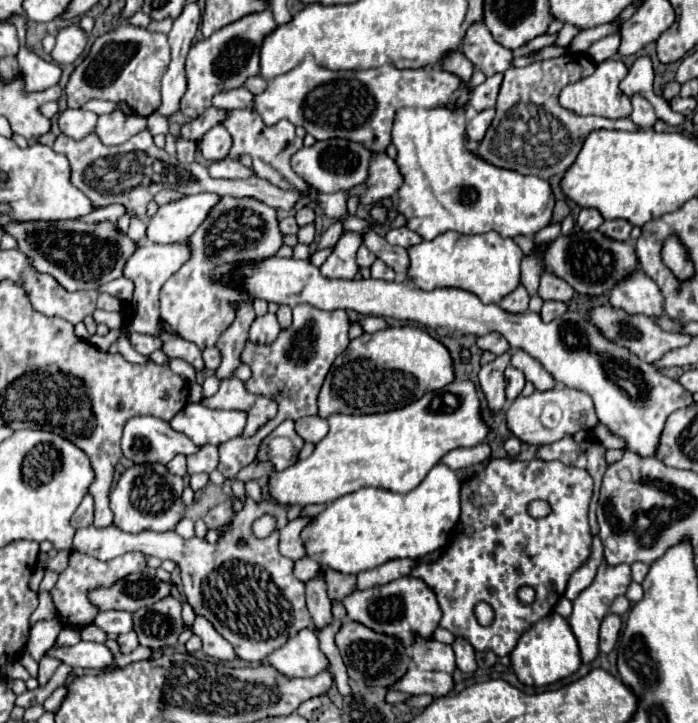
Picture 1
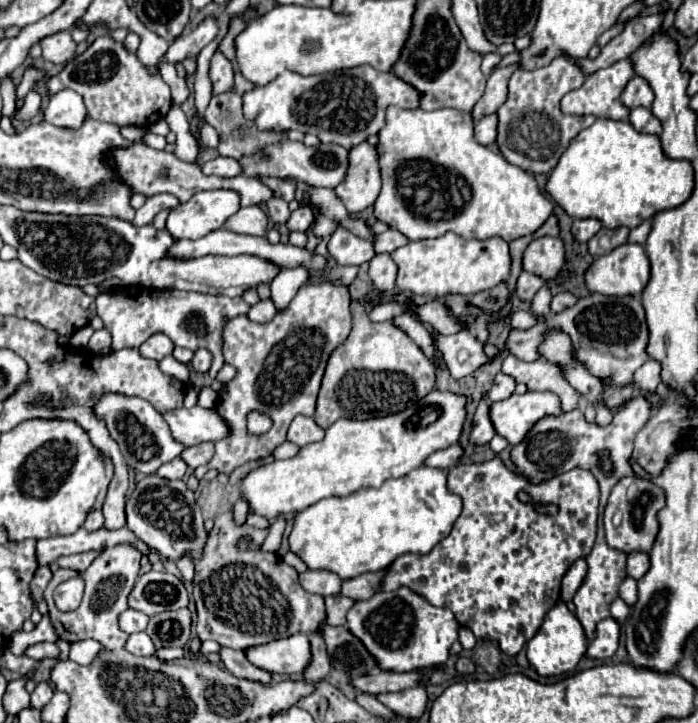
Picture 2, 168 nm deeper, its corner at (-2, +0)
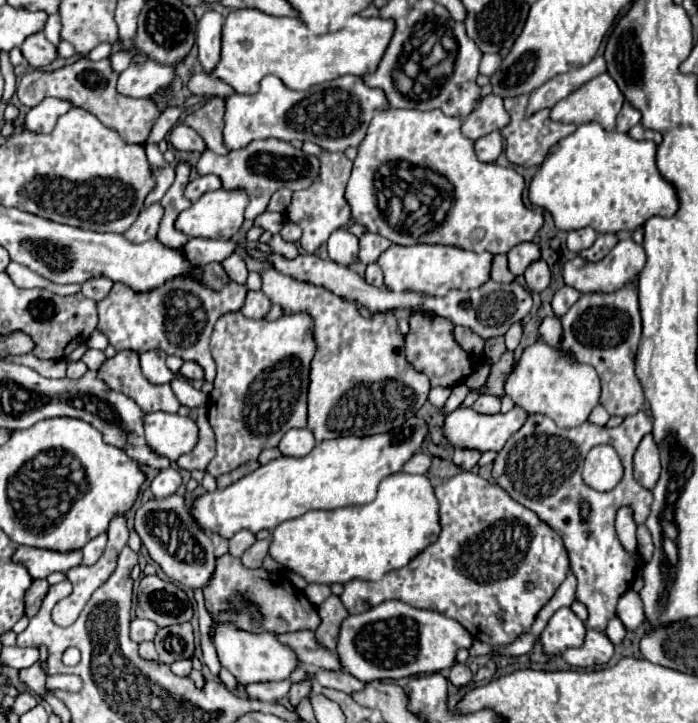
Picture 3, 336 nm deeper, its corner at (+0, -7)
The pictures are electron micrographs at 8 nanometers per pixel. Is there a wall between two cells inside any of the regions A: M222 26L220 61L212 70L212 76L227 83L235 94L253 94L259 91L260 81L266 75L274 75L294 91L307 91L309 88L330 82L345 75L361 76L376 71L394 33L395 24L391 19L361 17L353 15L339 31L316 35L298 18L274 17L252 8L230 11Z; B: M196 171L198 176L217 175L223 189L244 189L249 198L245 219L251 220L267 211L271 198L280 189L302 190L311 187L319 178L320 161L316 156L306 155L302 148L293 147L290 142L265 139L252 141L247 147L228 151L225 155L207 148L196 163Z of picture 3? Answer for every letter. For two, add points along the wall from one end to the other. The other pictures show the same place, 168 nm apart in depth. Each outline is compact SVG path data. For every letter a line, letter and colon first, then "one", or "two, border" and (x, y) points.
A: one
B: one

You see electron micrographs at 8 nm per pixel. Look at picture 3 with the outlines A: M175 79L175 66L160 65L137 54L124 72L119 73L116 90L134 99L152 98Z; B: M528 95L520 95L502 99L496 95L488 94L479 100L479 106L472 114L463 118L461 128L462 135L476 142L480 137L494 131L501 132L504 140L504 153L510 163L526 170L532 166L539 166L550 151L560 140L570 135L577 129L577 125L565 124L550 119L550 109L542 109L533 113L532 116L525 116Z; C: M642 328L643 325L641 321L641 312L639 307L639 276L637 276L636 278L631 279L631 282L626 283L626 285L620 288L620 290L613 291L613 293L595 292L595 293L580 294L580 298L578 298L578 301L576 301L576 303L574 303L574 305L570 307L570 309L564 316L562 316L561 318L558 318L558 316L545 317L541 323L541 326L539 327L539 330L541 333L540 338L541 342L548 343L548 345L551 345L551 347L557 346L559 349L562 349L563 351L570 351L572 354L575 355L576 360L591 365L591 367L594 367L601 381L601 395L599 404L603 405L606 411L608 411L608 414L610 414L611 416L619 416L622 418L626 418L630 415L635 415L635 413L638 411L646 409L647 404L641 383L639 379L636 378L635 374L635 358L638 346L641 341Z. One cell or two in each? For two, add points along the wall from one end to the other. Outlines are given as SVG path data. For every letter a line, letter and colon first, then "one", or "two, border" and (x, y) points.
A: one
B: two, border (503, 99), (503, 107), (510, 119), (501, 132)
C: two, border (561, 318), (562, 337), (558, 347)

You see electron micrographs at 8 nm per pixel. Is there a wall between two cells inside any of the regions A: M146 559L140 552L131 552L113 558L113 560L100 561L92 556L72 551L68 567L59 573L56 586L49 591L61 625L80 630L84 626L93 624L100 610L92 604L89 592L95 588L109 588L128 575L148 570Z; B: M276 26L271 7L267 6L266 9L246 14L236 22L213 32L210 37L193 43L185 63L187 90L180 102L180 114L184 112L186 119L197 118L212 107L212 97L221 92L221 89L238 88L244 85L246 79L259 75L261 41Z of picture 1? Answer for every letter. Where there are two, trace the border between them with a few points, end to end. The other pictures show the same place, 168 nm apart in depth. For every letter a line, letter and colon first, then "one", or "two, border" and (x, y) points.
A: one
B: one

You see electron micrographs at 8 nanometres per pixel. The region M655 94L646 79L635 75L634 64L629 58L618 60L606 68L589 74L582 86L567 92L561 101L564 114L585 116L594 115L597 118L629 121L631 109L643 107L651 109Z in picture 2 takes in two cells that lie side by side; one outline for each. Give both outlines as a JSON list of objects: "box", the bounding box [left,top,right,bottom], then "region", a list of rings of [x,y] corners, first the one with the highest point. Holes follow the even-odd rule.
[{"box":[561,58,635,121],"region":[[[625,58],[618,60],[606,68],[599,68],[597,72],[589,74],[582,86],[567,92],[561,101],[561,109],[564,114],[585,116],[594,115],[597,118],[610,118],[611,120],[629,121],[631,108],[622,104],[620,96],[629,80],[635,76],[635,69],[632,60]]]},{"box":[620,75,655,109],"region":[[[635,75],[624,87],[620,100],[624,106],[634,109],[638,107],[651,109],[655,94],[646,79]]]}]

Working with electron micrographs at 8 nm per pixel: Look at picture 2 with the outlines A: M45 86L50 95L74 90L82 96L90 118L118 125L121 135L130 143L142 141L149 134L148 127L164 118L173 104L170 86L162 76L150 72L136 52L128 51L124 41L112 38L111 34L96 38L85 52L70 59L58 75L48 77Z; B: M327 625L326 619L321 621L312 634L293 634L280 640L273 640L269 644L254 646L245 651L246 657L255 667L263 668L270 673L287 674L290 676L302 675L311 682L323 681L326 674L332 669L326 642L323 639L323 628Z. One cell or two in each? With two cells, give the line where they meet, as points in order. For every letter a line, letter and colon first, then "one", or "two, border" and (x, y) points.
A: two, border (119, 127), (127, 124), (147, 127)
B: two, border (309, 635), (310, 661), (302, 674)

